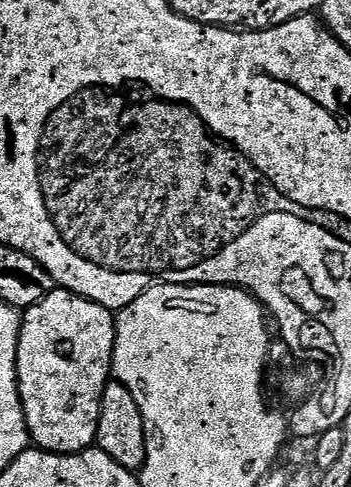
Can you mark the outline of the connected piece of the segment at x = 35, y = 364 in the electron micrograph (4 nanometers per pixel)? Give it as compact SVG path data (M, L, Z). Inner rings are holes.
M56 288L45 300L33 304L28 310L22 311L19 324L19 343L17 344L17 376L19 377L19 399L23 402L23 415L27 421L27 432L30 441L38 449L47 450L51 454L79 454L83 450L90 450L96 445L97 424L99 423L99 409L101 396L105 392L111 373L111 357L115 347L116 315L106 310L101 304L89 301L79 294L72 294L70 290Z

